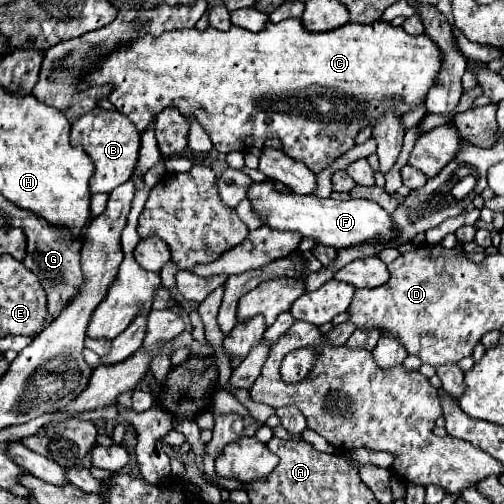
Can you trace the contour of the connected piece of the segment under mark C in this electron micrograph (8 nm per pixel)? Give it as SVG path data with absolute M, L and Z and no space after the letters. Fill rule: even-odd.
M285 19L281 23L269 21L259 33L241 27L231 27L229 31L207 27L201 33L197 29L185 29L167 31L161 37L145 35L125 51L109 55L109 61L101 63L101 67L89 75L89 83L111 83L115 89L109 101L129 117L139 131L143 131L161 109L177 107L183 115L193 115L203 125L219 153L245 151L251 147L261 149L263 141L279 139L291 159L305 163L317 175L353 147L361 129L373 127L375 119L381 119L389 109L405 115L425 103L427 91L437 85L439 71L441 49L425 33L409 35L403 27L375 21L369 25L345 23L333 31L313 35L301 27L301 19Z

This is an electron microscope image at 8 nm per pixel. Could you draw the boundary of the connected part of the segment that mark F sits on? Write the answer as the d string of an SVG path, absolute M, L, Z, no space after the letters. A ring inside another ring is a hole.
M265 179L247 187L247 199L253 211L261 217L263 225L275 231L297 231L303 237L311 237L323 245L345 249L361 243L385 243L395 237L389 215L371 199L323 199L317 195L299 195L295 191L279 191L277 181Z

